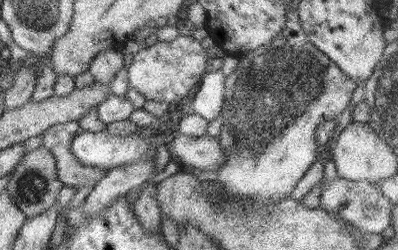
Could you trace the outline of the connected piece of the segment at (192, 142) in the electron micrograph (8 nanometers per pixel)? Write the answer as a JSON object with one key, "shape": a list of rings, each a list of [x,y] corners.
{"shape":[[[177,133],[168,147],[174,159],[180,159],[186,167],[202,169],[205,175],[218,171],[224,164],[224,151],[219,141],[208,134],[192,137]]]}

